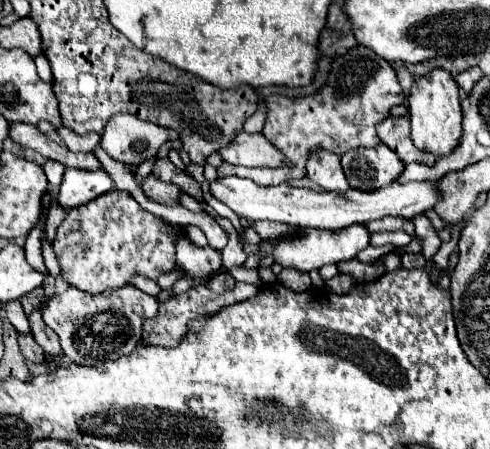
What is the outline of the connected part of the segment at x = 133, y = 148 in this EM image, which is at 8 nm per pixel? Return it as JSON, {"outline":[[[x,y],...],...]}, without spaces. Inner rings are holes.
{"outline":[[[117,114],[105,124],[101,146],[115,160],[137,166],[145,158],[155,156],[165,142],[177,139],[179,135],[175,130],[139,120],[133,114]]]}

